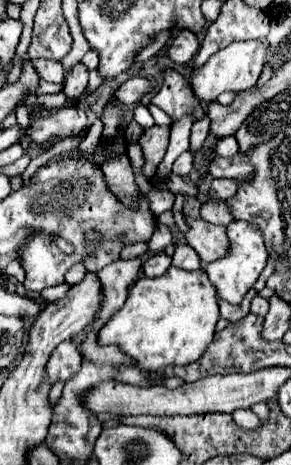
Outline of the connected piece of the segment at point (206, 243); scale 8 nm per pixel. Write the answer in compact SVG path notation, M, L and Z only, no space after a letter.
M188 219L188 223L190 223L190 231L186 235L186 241L196 249L196 253L204 263L212 263L228 255L230 243L228 243L226 227L210 225L204 219Z

